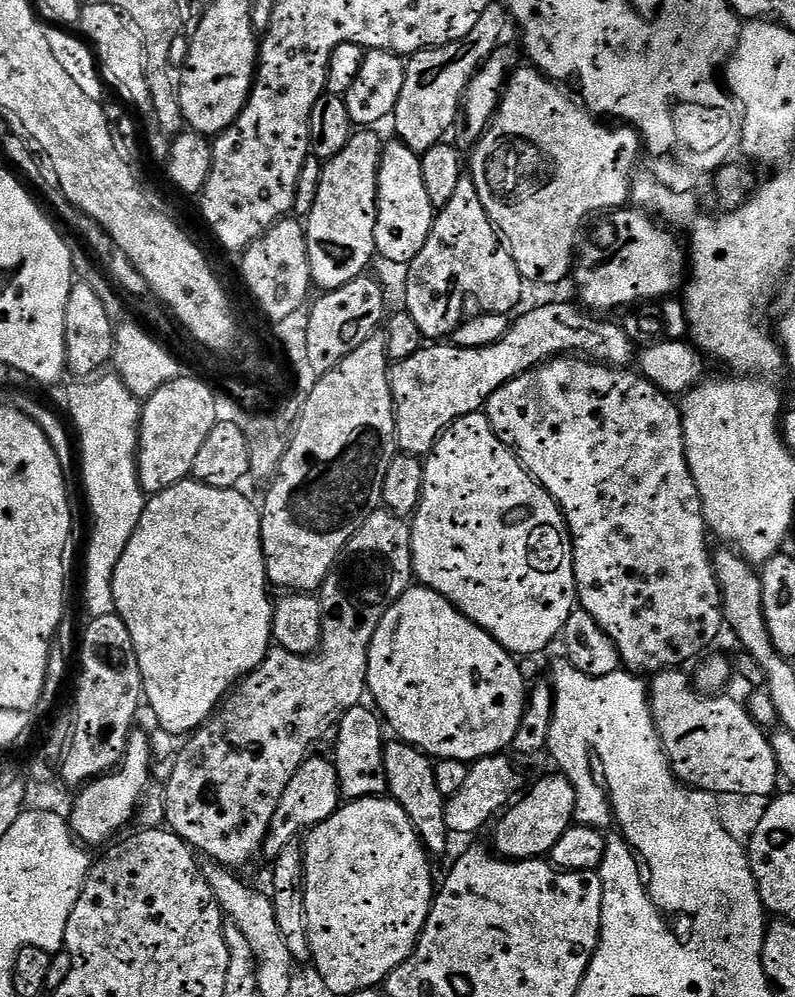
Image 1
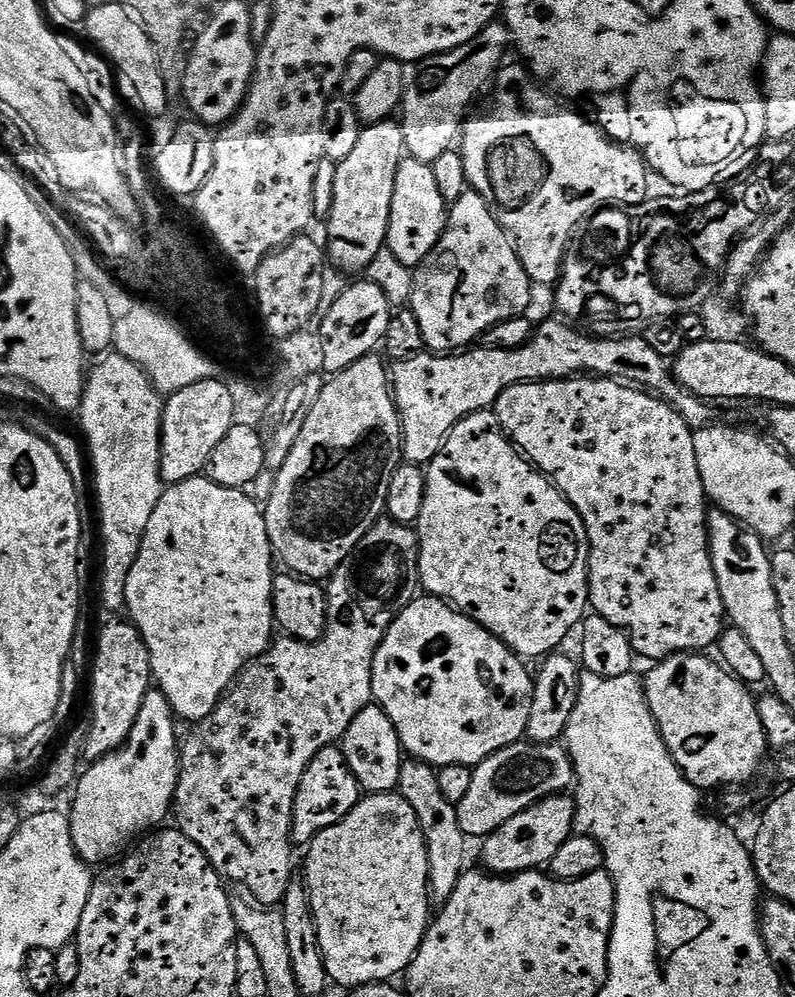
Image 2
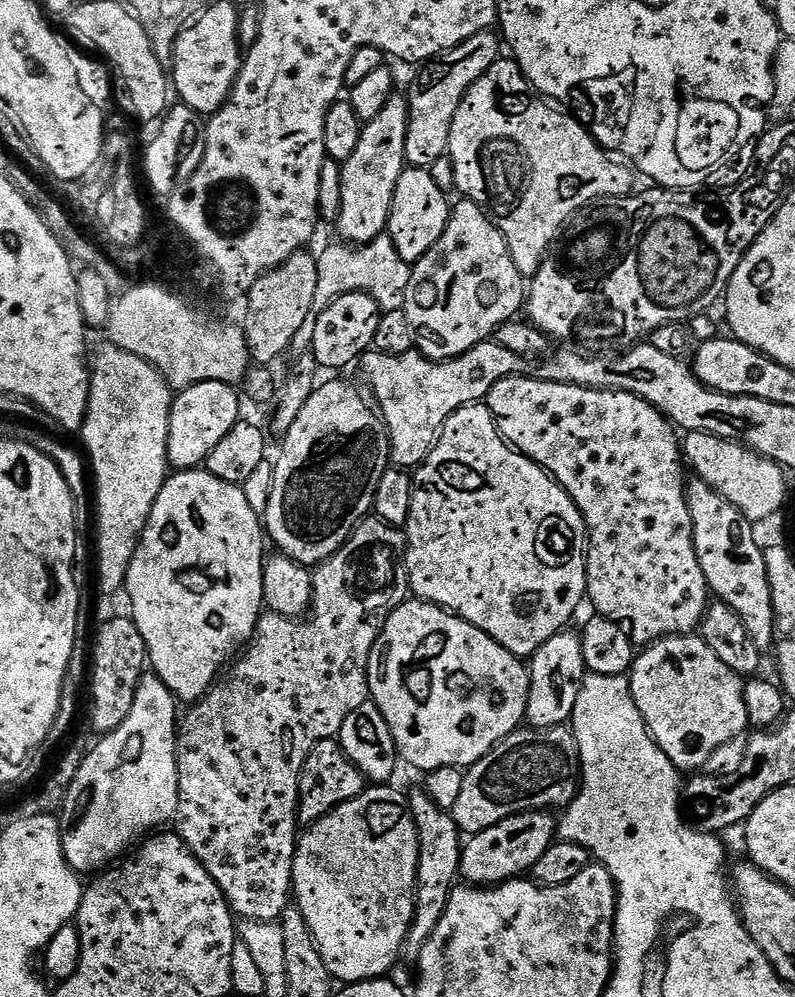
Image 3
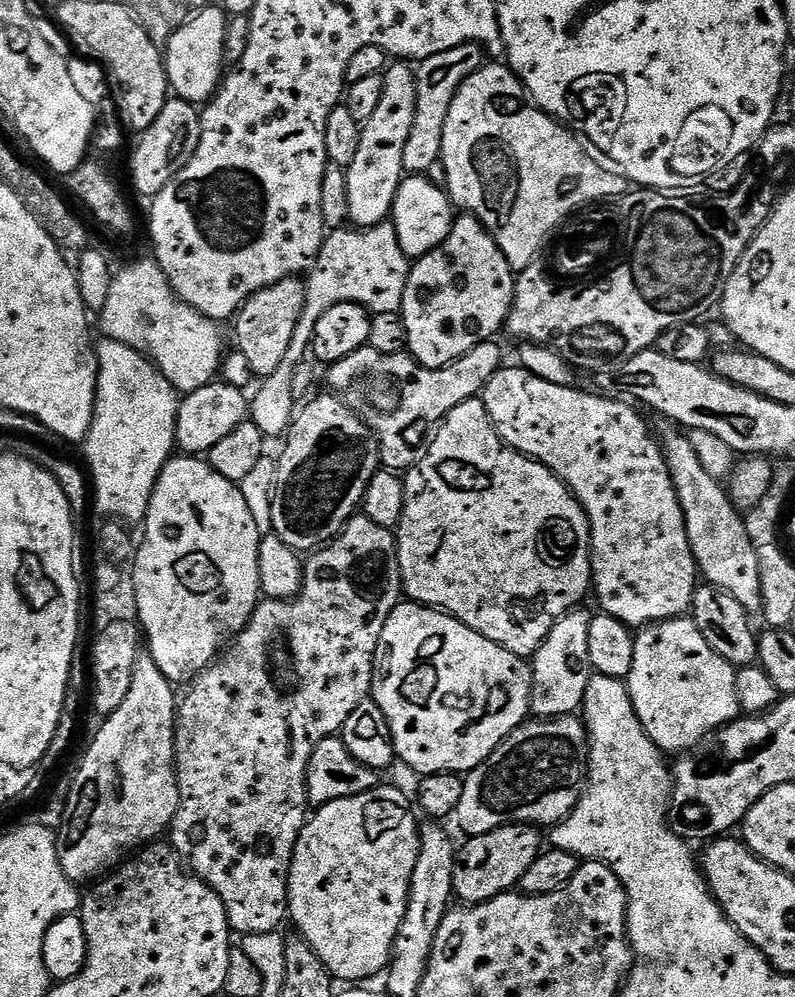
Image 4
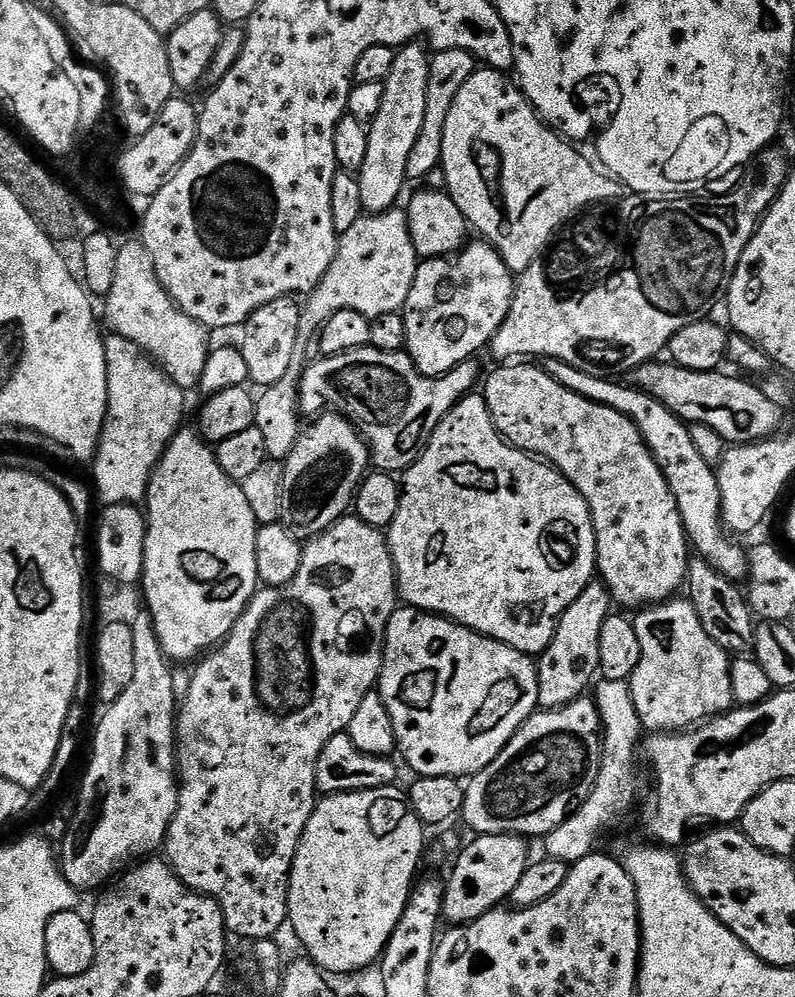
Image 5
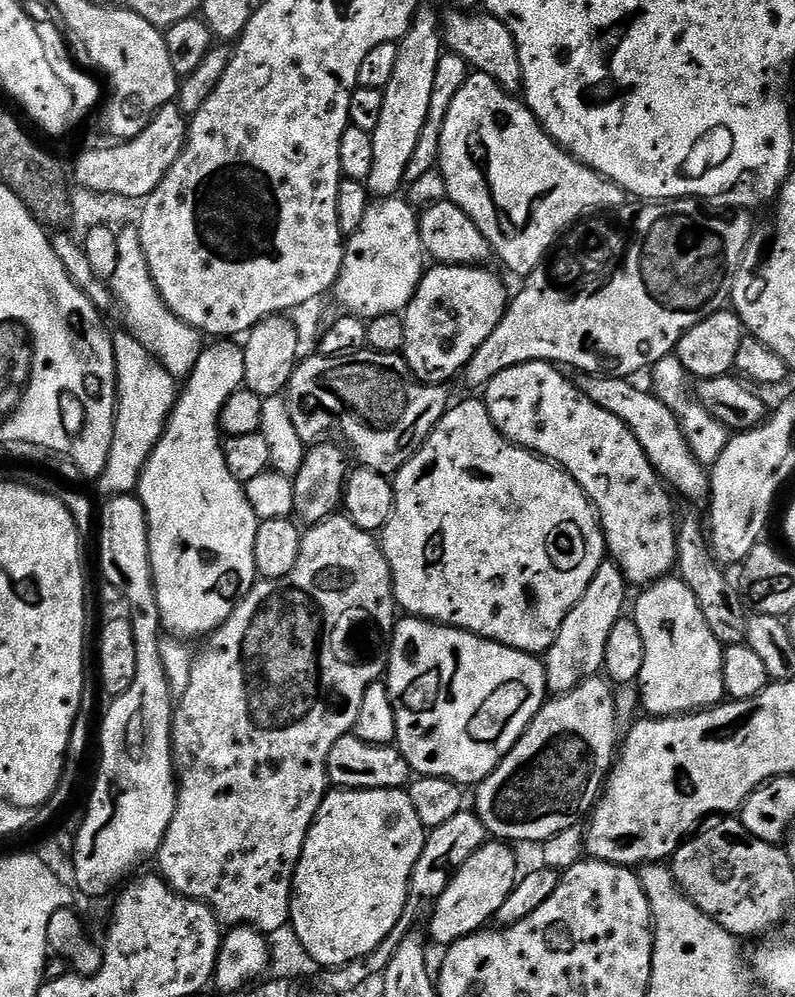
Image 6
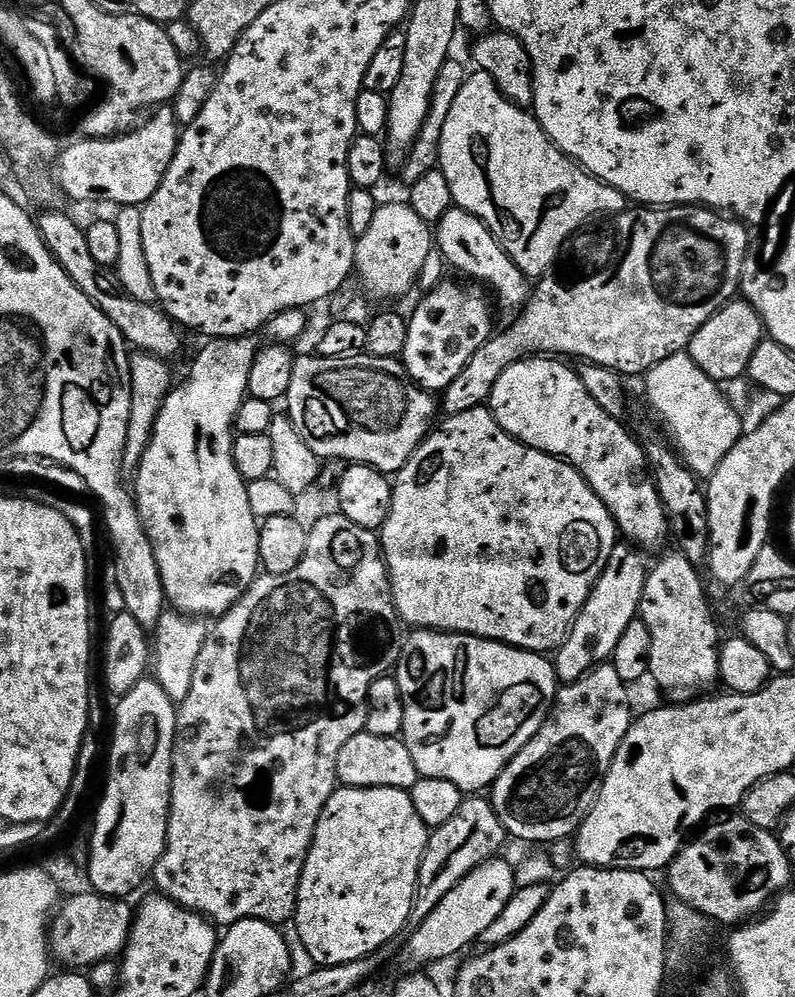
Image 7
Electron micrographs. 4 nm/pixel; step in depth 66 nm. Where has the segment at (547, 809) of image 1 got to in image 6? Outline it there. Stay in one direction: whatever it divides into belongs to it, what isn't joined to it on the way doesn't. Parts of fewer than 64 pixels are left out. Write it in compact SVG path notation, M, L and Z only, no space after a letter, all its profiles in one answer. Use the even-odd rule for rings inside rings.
M485 842L453 873L452 879L443 894L436 899L430 912L430 916L432 914L432 936L441 946L453 944L456 940L461 940L463 936L481 931L487 925L484 923L487 920L491 921L498 914L498 910L502 910L502 902L510 898L518 879L516 856L508 848L511 847L504 842Z

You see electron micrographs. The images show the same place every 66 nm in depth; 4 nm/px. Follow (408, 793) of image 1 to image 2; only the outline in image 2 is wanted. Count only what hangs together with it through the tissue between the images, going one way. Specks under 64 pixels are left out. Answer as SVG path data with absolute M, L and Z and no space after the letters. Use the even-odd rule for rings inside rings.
M412 758L401 763L398 795L406 802L410 802L410 810L414 810L424 835L424 845L428 851L428 887L431 903L443 906L450 898L454 886L458 886L458 878L466 871L464 864L466 837L462 826L458 826L456 805L442 798L436 774L437 769L431 764L425 764L423 760Z

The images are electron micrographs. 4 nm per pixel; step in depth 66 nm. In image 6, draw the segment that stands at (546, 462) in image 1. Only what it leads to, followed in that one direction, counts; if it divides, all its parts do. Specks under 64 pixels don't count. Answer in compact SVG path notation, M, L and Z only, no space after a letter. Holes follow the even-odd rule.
M542 360L502 370L502 374L495 376L482 392L490 418L507 440L552 461L569 472L578 486L582 486L588 501L600 516L607 555L611 563L624 571L624 579L629 585L647 586L655 580L662 580L677 567L676 517L674 503L668 497L669 489L646 458L642 446L638 446L638 438L634 438L632 431L613 412L602 410L602 406L580 391L573 381L571 384L560 371L557 365L545 364Z

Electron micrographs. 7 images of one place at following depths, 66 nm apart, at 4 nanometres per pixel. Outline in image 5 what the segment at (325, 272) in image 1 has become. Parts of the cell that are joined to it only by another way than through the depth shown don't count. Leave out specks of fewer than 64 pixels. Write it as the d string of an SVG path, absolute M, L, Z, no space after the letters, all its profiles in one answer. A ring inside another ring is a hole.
M413 42L403 45L394 58L394 66L390 66L390 74L383 82L382 106L378 114L368 125L370 147L366 150L366 162L360 167L358 179L361 186L362 208L365 213L382 213L395 209L404 184L408 180L406 161L410 159L410 150L414 150L414 142L418 142L418 134L422 134L422 118L426 118L426 90L430 86L430 52L423 43Z

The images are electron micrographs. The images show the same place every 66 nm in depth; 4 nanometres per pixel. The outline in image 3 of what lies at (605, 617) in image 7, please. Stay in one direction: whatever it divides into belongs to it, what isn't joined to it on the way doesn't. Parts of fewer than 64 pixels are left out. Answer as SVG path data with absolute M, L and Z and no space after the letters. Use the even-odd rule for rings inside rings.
M565 630L546 642L530 657L530 690L528 691L528 714L526 724L532 730L545 730L567 725L574 714L578 694L586 675L584 650L580 636Z

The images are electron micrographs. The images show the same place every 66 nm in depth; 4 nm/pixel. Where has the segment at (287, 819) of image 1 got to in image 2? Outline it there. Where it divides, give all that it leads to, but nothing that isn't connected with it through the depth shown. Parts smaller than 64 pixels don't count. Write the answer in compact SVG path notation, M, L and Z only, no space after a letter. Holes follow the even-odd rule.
M329 746L318 750L314 758L310 758L310 766L302 774L302 782L298 782L298 790L294 798L292 811L292 842L296 846L311 844L315 836L322 830L342 822L350 810L362 799L362 789L352 772L348 771L348 763L339 747Z

